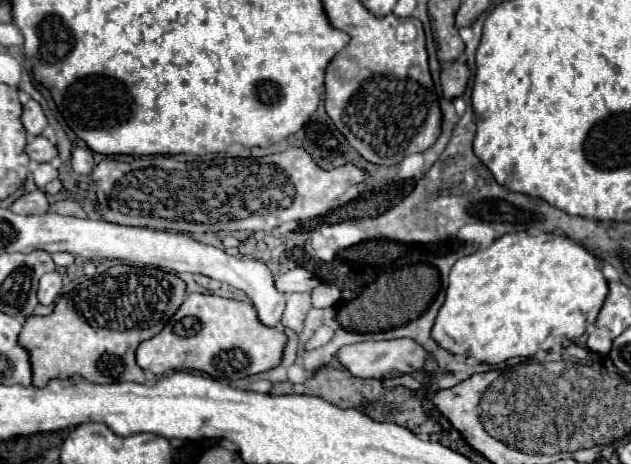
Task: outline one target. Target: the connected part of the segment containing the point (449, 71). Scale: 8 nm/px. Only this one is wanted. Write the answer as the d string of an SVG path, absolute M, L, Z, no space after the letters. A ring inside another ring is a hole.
M454 61L454 63L446 63L442 65L442 75L440 75L440 81L442 81L442 93L446 99L456 99L456 97L462 97L462 93L466 91L466 83L468 83L468 67L460 61Z

